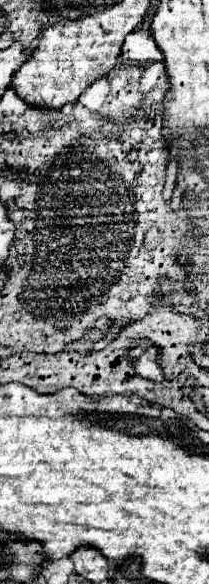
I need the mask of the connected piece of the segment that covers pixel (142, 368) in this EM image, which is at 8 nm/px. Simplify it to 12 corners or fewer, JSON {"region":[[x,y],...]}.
{"region":[[140,343],[132,351],[136,373],[144,379],[164,381],[156,363],[156,349]]}

